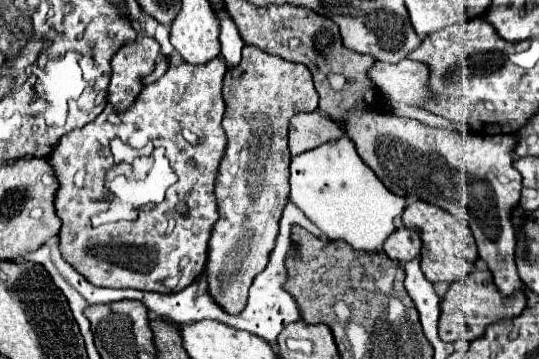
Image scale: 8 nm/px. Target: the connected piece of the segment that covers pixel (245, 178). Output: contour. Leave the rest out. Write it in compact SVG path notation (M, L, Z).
M247 44L239 66L225 74L223 100L227 146L215 180L219 220L209 240L207 282L217 304L235 314L245 306L253 278L267 266L279 232L281 212L287 204L291 160L287 144L289 120L299 112L317 110L319 98L307 66L287 62Z

